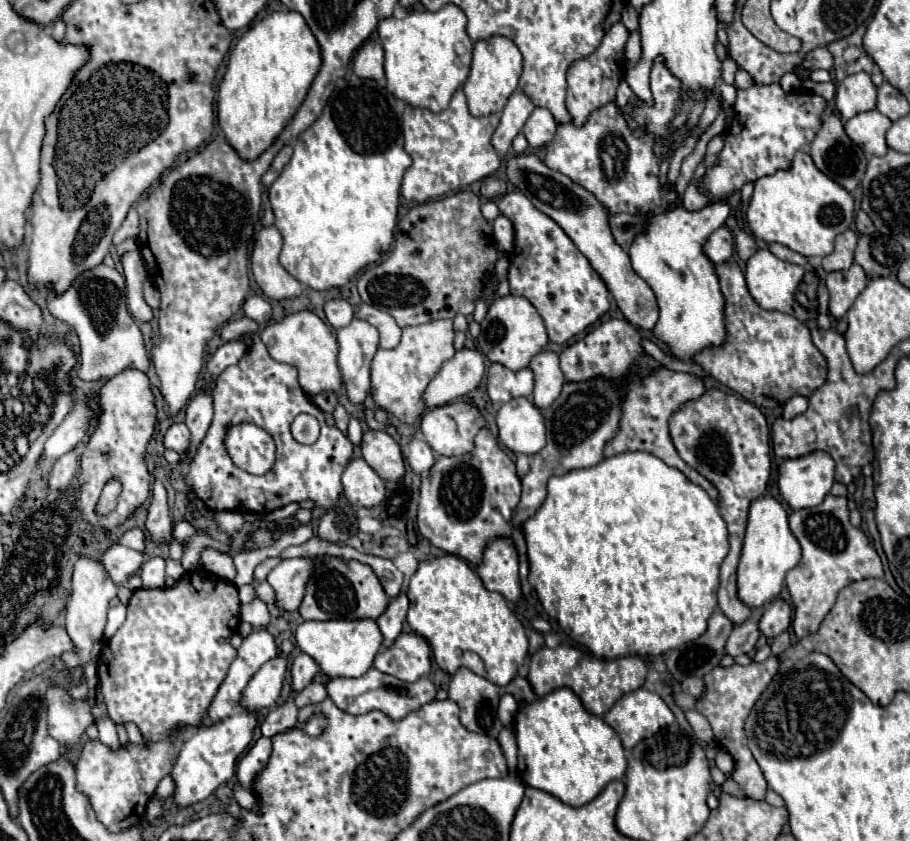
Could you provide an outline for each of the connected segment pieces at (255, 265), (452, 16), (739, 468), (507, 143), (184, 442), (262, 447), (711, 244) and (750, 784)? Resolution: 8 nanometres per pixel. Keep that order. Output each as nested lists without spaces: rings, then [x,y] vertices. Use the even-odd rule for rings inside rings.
[[[263,227],[257,233],[251,253],[251,271],[257,285],[269,299],[291,299],[301,295],[301,283],[279,263],[283,237],[277,227]]]
[[[453,3],[439,11],[411,11],[403,19],[381,19],[377,31],[385,49],[385,77],[389,93],[413,107],[431,109],[435,113],[443,111],[469,75],[473,43],[465,27],[467,17]]]
[[[721,387],[707,389],[701,397],[683,403],[669,417],[669,435],[679,457],[703,475],[719,491],[719,509],[729,529],[729,555],[721,563],[719,609],[735,623],[741,625],[751,617],[751,609],[737,597],[737,565],[743,547],[747,513],[753,499],[761,497],[771,473],[769,457],[769,427],[765,415],[749,401],[727,393]]]
[[[517,89],[517,91],[509,97],[509,101],[507,101],[507,105],[505,105],[505,109],[503,109],[503,115],[501,115],[501,123],[499,123],[499,127],[495,129],[493,139],[491,139],[493,147],[495,147],[499,153],[507,153],[507,151],[511,149],[513,137],[523,129],[523,125],[525,125],[525,121],[527,121],[527,117],[531,115],[533,109],[535,109],[535,105],[531,103],[529,95],[525,95],[523,91]]]
[[[173,423],[163,437],[163,445],[167,449],[183,453],[189,447],[189,439],[191,439],[191,435],[189,435],[189,429],[185,427],[185,423]]]
[[[251,423],[231,427],[225,447],[233,463],[253,475],[265,475],[275,463],[275,443],[271,435]]]
[[[727,226],[719,227],[715,233],[709,235],[709,239],[703,245],[703,253],[713,263],[723,263],[731,259],[735,249],[734,237]]]
[[[771,655],[763,663],[751,663],[747,667],[743,667],[743,665],[715,667],[713,671],[709,671],[709,675],[705,675],[705,693],[703,693],[703,697],[697,699],[697,705],[695,705],[695,709],[701,715],[705,715],[707,721],[711,723],[711,729],[715,733],[717,743],[733,755],[735,771],[731,777],[741,785],[743,793],[751,799],[763,799],[765,797],[767,781],[765,781],[757,761],[753,759],[753,755],[749,751],[747,735],[745,735],[743,727],[745,727],[745,719],[749,717],[749,711],[753,709],[755,701],[761,697],[765,687],[773,681],[773,675],[777,675],[779,665],[781,665],[779,657]]]

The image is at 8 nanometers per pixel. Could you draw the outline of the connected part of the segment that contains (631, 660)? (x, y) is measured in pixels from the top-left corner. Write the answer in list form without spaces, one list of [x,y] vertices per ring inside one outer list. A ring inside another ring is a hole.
[[[561,645],[555,649],[549,647],[541,647],[537,653],[531,655],[531,669],[529,669],[529,683],[533,685],[533,691],[543,697],[559,687],[569,687],[573,689],[585,709],[593,715],[603,717],[605,711],[609,711],[609,707],[613,707],[613,703],[623,697],[625,693],[631,693],[635,689],[639,689],[645,683],[647,677],[647,663],[641,657],[621,657],[621,659],[597,659],[597,657],[589,657],[583,651],[569,647],[569,645]]]

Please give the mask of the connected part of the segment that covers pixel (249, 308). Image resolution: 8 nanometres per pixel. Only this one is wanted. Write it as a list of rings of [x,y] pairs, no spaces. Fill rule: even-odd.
[[[261,295],[249,297],[243,305],[243,311],[249,319],[257,321],[259,325],[267,325],[271,321],[271,305]]]

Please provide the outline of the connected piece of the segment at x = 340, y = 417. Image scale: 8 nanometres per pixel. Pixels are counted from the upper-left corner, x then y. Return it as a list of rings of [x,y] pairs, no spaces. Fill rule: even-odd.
[[[337,403],[337,407],[333,409],[333,417],[335,417],[335,425],[345,433],[347,423],[349,423],[349,413],[347,413],[347,409],[341,403]]]

